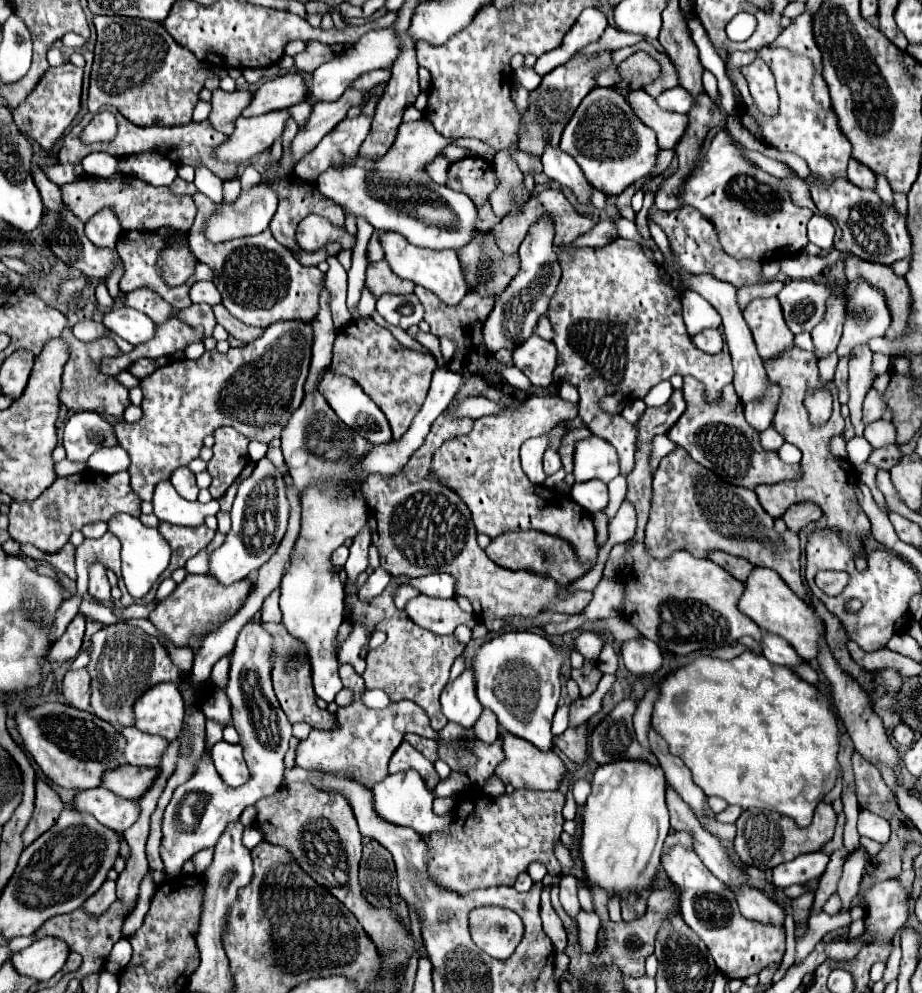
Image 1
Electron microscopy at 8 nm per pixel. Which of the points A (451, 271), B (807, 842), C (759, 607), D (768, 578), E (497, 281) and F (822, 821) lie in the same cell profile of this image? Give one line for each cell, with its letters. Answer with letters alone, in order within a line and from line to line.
A
B F
C D
E

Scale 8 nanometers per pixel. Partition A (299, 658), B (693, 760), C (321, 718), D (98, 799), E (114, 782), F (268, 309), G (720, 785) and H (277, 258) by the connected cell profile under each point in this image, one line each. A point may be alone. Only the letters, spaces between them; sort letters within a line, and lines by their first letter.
A C
B G
D
E
F H

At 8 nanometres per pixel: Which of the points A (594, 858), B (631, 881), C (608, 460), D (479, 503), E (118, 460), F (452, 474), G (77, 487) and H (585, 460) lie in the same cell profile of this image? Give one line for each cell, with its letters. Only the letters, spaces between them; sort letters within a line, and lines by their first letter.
A B
C H
D F
E
G

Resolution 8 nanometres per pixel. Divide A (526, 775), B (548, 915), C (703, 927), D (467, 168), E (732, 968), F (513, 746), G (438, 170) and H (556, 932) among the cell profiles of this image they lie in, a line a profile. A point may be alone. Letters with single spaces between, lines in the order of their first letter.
A F
B H
C E
D
G

